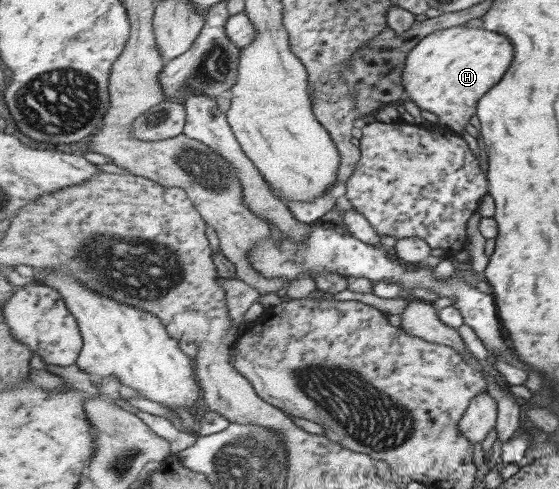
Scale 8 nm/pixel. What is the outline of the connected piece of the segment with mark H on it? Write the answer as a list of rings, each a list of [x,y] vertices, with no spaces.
[[[461,24],[426,36],[410,51],[403,73],[403,85],[406,95],[417,108],[434,113],[439,117],[438,123],[442,128],[461,135],[462,132],[466,132],[466,126],[472,120],[472,116],[477,114],[481,98],[504,78],[512,60],[514,60],[514,46],[507,36],[485,28],[469,28]]]

